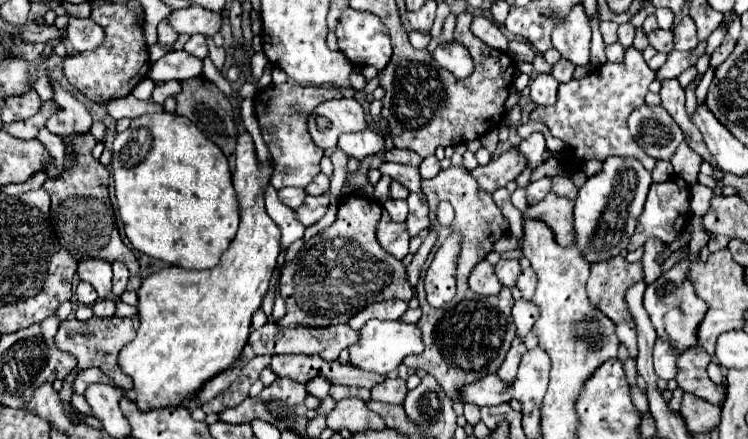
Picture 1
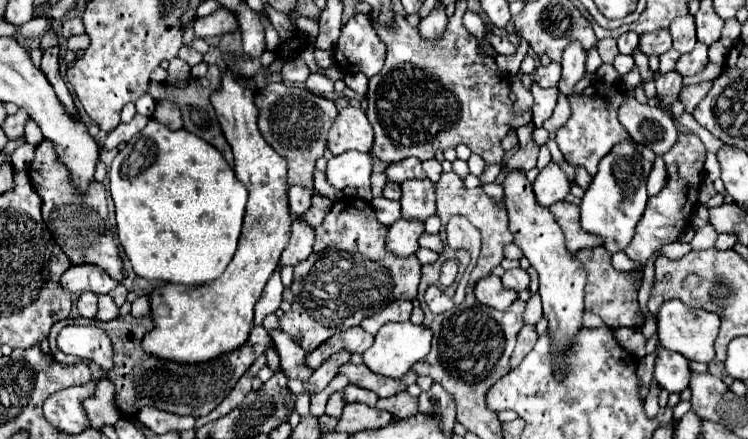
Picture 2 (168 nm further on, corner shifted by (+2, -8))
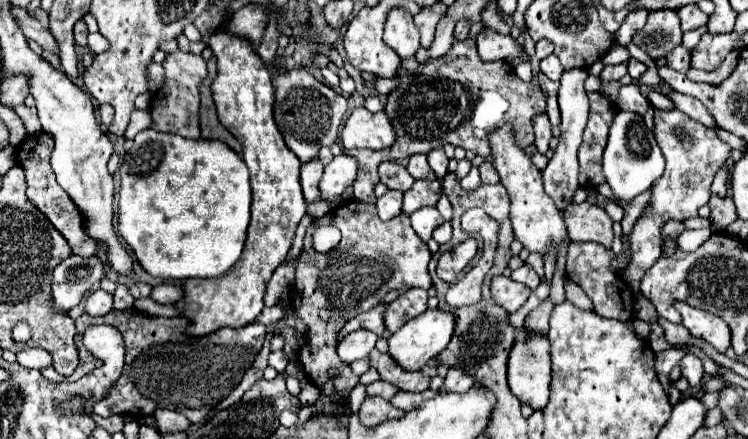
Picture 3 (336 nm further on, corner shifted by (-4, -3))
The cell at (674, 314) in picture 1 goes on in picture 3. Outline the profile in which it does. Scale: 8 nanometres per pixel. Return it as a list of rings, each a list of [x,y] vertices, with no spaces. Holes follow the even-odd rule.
[[[676,301],[674,309],[680,311],[682,325],[694,337],[700,337],[700,339],[708,341],[720,353],[724,353],[728,349],[728,345],[730,345],[730,329],[724,323],[724,319],[720,319],[720,317],[716,317],[712,313],[694,309],[694,307],[690,307],[684,301]]]

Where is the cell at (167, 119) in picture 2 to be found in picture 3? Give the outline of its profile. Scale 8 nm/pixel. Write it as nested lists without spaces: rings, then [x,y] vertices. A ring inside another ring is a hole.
[[[176,51],[176,53],[168,53],[164,61],[164,69],[166,69],[166,81],[162,89],[152,97],[152,103],[150,103],[150,113],[154,121],[152,129],[170,131],[170,133],[190,137],[190,139],[200,139],[198,89],[200,89],[202,79],[206,77],[206,61],[198,55]]]

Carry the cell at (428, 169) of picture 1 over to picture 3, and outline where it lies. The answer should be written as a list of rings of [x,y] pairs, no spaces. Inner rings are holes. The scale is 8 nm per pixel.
[[[444,149],[430,151],[428,153],[428,163],[430,163],[430,167],[432,167],[432,171],[436,173],[438,179],[442,179],[446,175],[446,171],[448,171],[448,157],[446,157]]]

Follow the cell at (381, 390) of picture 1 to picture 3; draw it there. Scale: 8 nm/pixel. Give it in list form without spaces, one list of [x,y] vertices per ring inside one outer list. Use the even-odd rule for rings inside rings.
[[[398,391],[396,397],[390,399],[390,403],[402,411],[412,411],[416,409],[422,401],[426,399],[432,399],[436,393],[434,391],[424,391],[424,393],[404,393],[404,391]]]

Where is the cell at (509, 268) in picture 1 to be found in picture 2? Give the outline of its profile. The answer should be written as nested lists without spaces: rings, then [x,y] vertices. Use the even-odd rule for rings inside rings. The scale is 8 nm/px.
[[[514,268],[514,270],[504,272],[502,282],[504,282],[504,286],[514,288],[516,292],[520,292],[520,290],[526,290],[526,288],[528,288],[528,284],[530,284],[530,276],[528,276],[522,268]]]

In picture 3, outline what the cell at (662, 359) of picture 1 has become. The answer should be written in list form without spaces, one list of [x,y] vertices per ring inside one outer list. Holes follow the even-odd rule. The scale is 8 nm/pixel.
[[[684,355],[680,359],[680,369],[682,369],[682,377],[688,379],[690,387],[696,387],[702,383],[704,369],[702,369],[702,361],[696,355]]]

